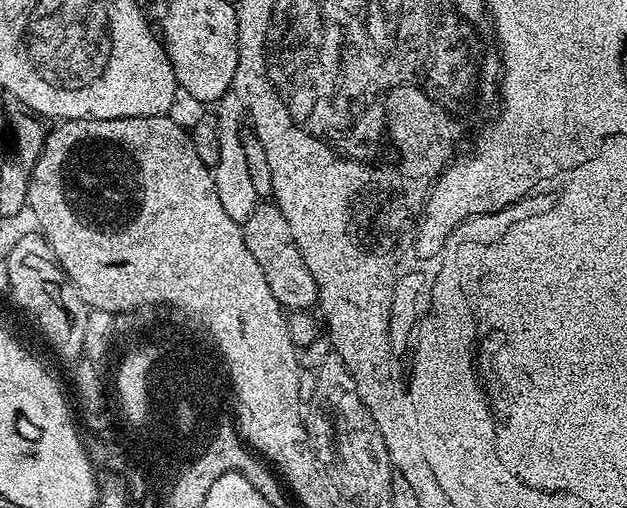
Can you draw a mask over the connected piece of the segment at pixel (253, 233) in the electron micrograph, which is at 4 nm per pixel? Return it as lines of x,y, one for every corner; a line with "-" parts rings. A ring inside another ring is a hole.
260,203
255,206
253,215
242,222
245,246
249,247
250,254
257,259
273,296
284,310
316,308
319,300
317,282
309,272
305,263
305,255
301,255
301,247
297,247
297,239
293,239
293,231
289,231
289,223
285,215
281,215
278,204

